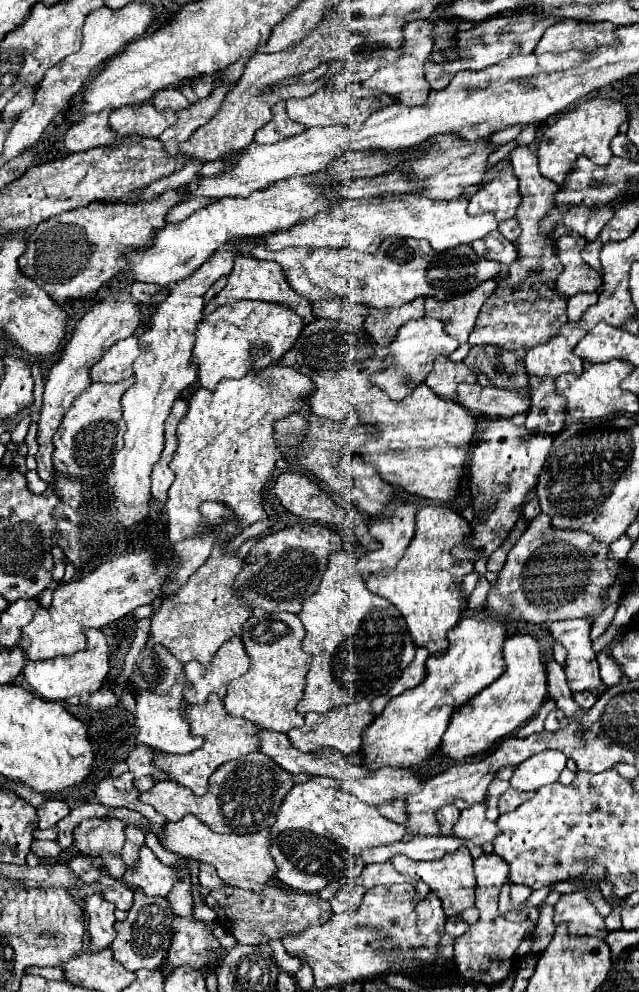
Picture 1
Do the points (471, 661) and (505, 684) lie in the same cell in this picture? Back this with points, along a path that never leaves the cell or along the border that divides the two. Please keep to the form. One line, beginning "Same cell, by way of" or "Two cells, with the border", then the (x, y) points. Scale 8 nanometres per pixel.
Two cells, with the border (442, 738), (455, 712), (466, 703), (471, 702), (473, 698), (476, 698), (504, 672), (505, 661), (501, 656), (501, 648), (508, 636)

